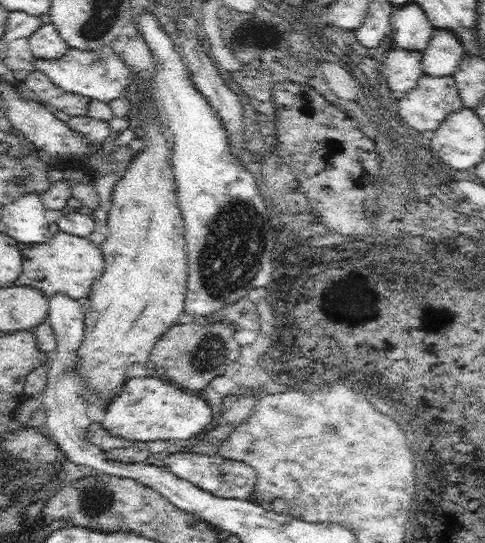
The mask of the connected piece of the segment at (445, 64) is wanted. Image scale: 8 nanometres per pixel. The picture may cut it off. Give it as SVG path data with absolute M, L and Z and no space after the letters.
M440 30L420 55L422 71L428 76L452 76L465 50L452 31Z

